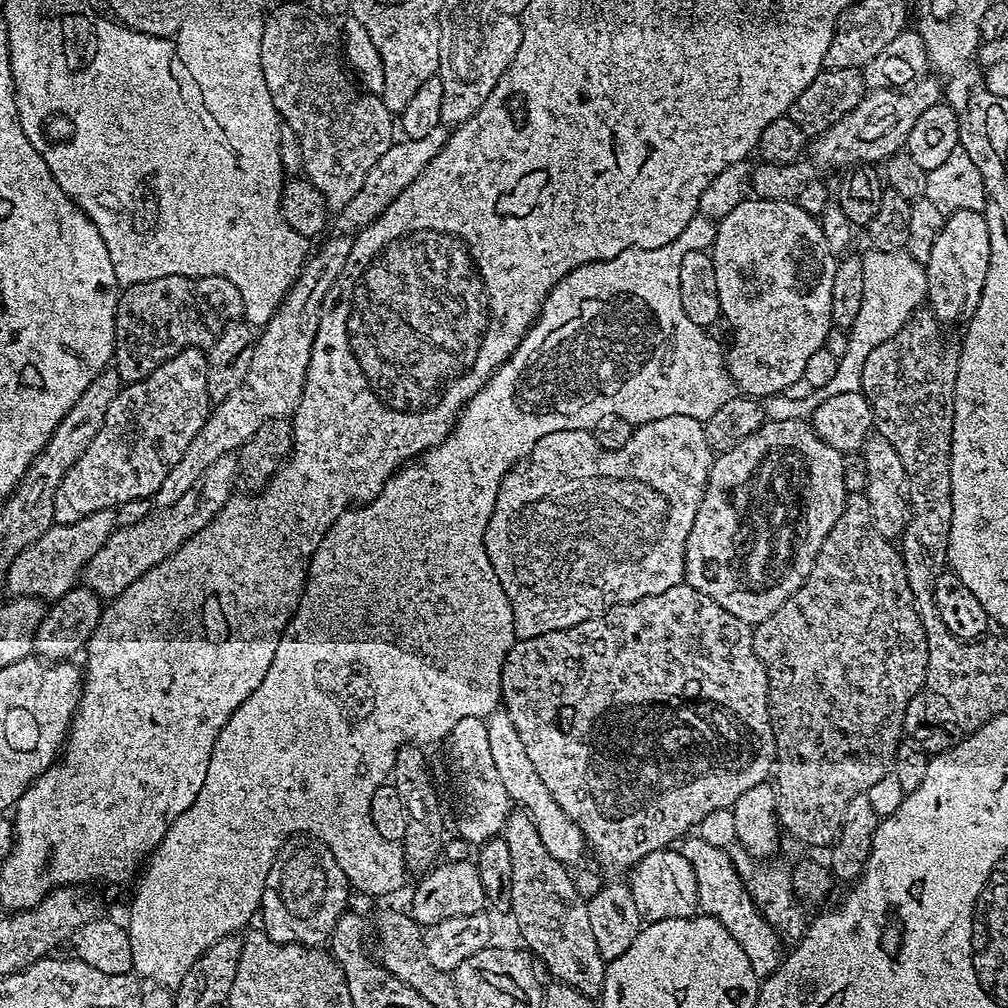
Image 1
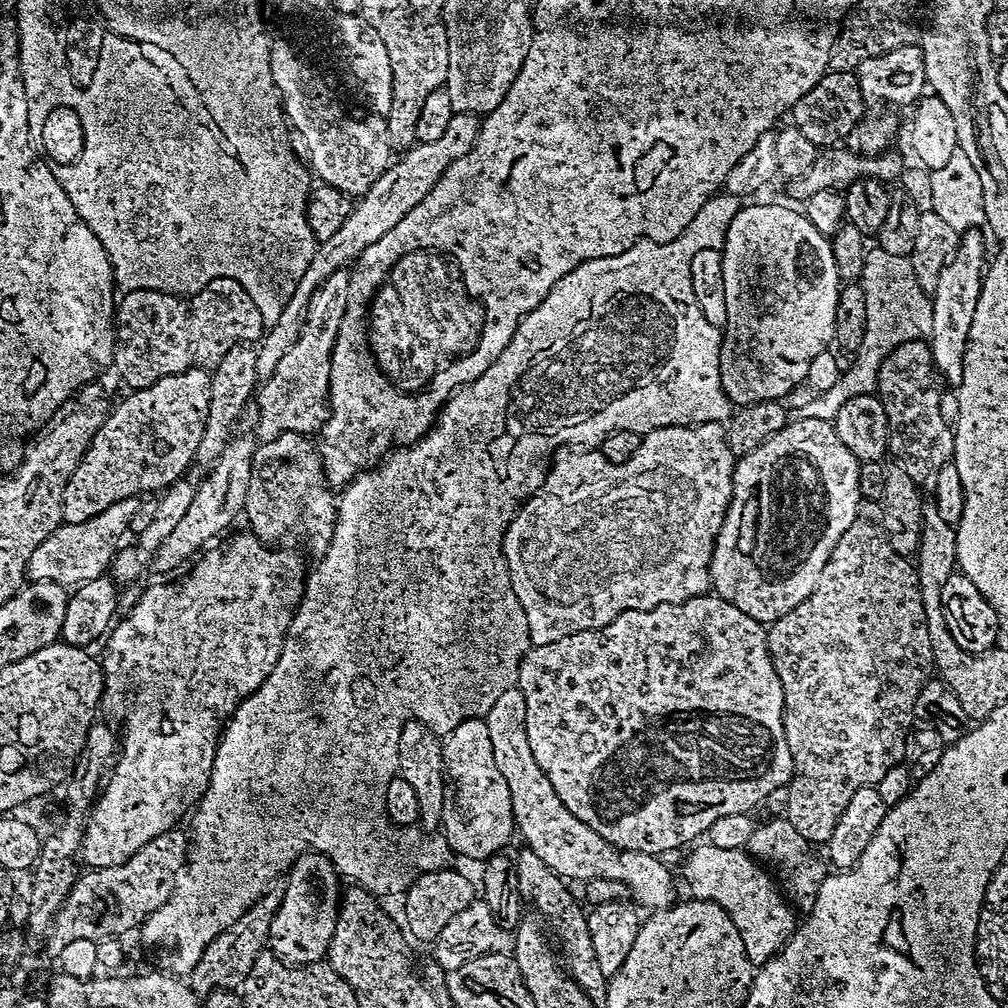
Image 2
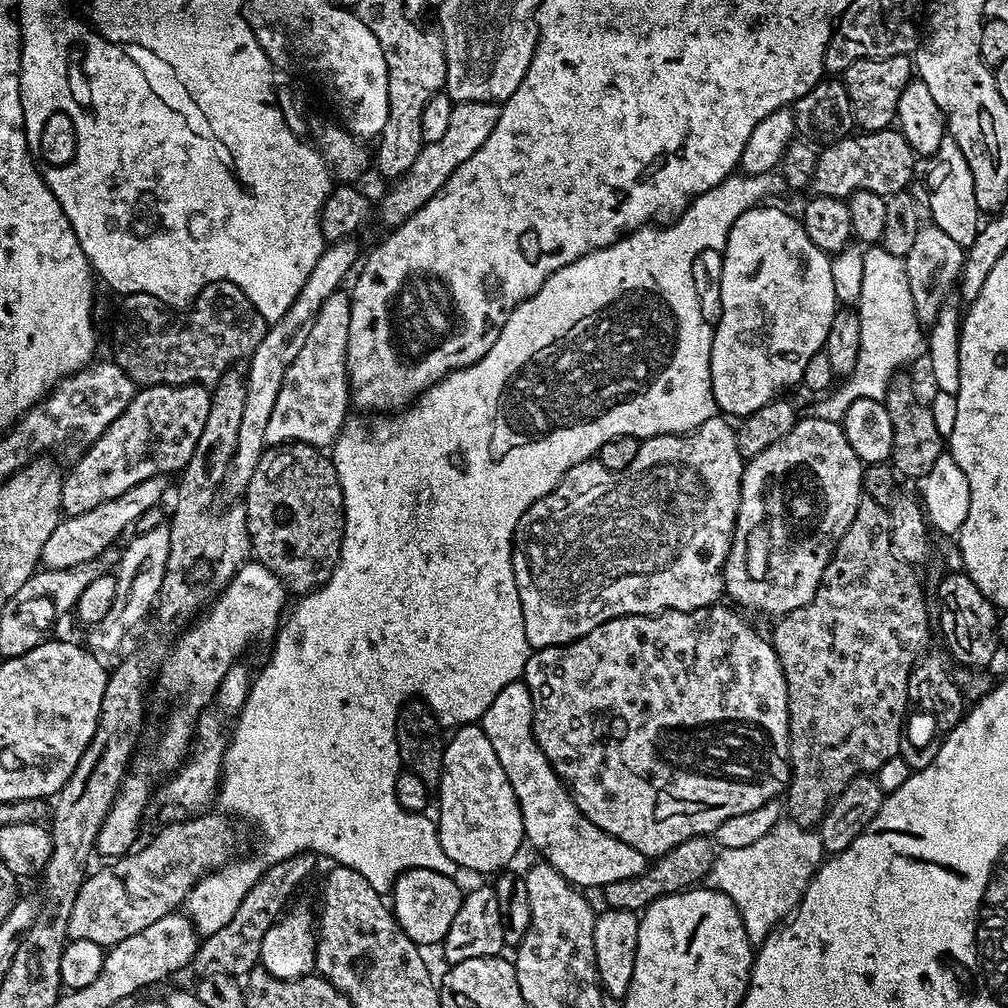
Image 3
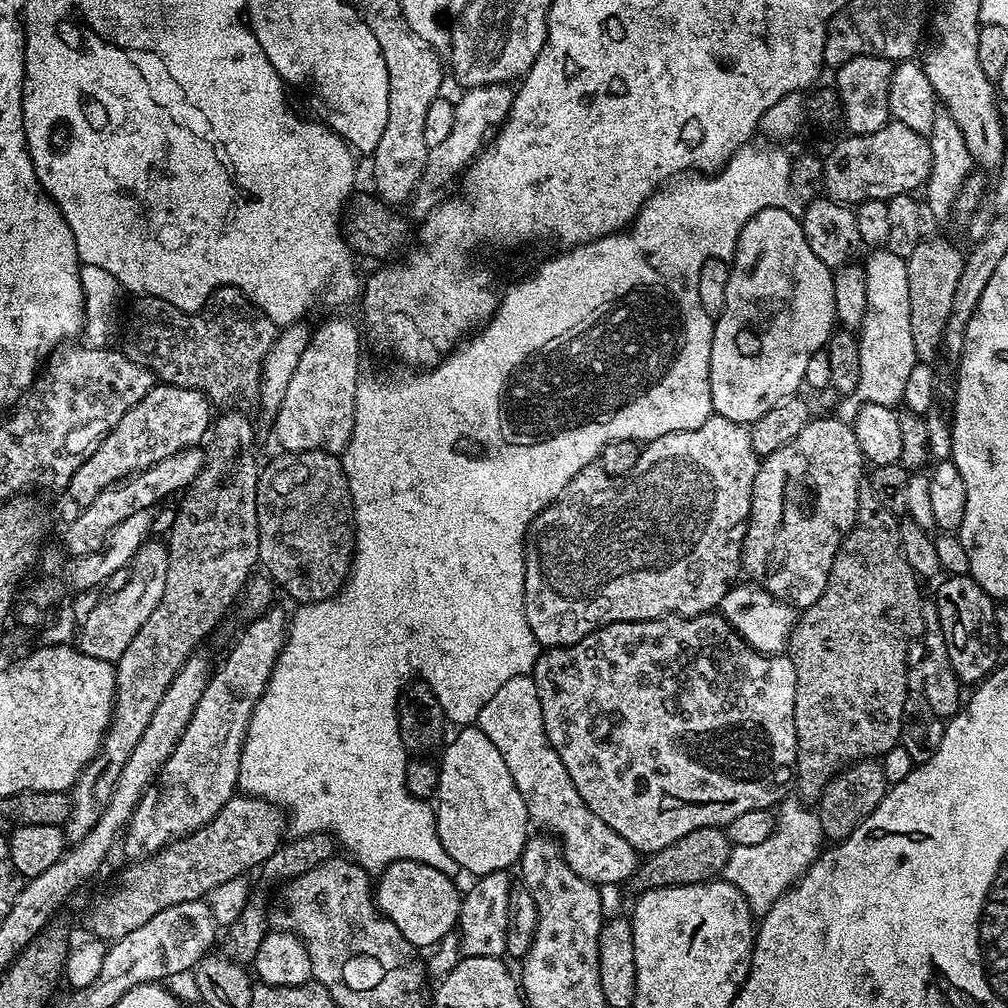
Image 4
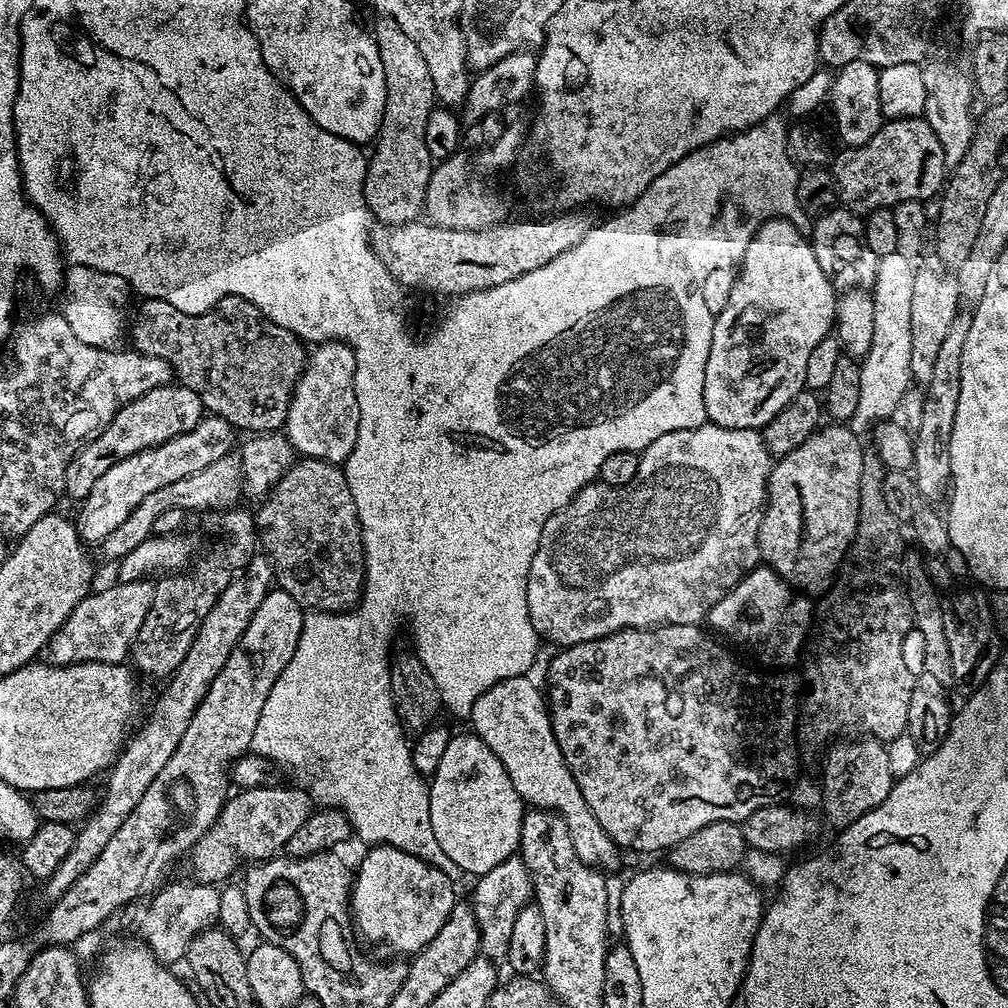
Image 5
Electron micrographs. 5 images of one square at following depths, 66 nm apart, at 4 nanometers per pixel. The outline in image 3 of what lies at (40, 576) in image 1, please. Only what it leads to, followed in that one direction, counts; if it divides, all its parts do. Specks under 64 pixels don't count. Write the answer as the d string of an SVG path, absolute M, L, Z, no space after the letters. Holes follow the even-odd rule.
M163 476L146 478L146 482L138 482L126 494L114 498L110 502L102 502L102 506L94 506L86 514L69 516L61 519L60 525L46 538L46 546L42 546L40 555L40 564L44 568L53 568L54 570L66 570L67 568L77 568L91 560L99 560L101 554L108 548L113 547L116 539L123 534L127 528L131 529L136 523L136 519L146 510L157 507L164 496L164 491L168 488L169 481Z

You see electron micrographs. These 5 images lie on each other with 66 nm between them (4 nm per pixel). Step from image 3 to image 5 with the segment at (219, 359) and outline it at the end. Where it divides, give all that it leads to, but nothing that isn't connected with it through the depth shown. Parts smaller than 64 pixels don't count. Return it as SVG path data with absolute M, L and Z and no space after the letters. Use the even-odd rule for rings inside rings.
M223 296L216 303L215 308L204 312L200 316L191 316L182 310L174 310L174 306L170 306L170 302L145 299L143 303L144 305L136 312L136 321L133 319L130 324L130 338L132 334L131 347L135 351L165 360L171 366L173 373L178 377L179 383L185 388L194 390L194 394L200 396L200 401L204 404L205 409L211 415L221 416L227 424L232 425L233 429L241 430L240 428L245 428L248 432L256 432L255 434L276 434L283 429L286 418L288 417L288 404L292 401L292 391L296 389L300 375L304 372L304 365L308 362L309 353L307 351L304 352L304 348L306 349L305 341L298 339L290 330L286 330L282 326L270 322L253 304L237 296Z

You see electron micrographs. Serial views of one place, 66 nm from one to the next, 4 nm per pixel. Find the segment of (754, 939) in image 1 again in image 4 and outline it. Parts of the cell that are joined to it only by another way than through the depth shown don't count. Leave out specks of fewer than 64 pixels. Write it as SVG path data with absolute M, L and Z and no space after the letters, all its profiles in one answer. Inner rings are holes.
M799 795L785 796L778 805L778 811L784 815L784 821L781 824L779 821L773 827L772 836L755 846L733 847L722 873L723 879L743 894L754 914L769 912L782 898L782 894L786 894L802 879L808 867L820 857L826 847L819 811L805 803Z

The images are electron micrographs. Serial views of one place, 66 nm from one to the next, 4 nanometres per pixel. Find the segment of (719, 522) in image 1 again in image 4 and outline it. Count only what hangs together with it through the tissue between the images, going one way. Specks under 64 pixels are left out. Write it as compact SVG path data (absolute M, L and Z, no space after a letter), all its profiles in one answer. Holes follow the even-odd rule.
M809 419L798 438L786 442L782 450L760 460L760 469L754 478L752 509L748 515L748 529L744 535L743 567L749 581L766 589L770 595L791 604L793 609L808 608L826 590L830 566L834 562L840 543L856 527L856 511L862 487L860 475L865 475L866 461L855 430L849 421Z

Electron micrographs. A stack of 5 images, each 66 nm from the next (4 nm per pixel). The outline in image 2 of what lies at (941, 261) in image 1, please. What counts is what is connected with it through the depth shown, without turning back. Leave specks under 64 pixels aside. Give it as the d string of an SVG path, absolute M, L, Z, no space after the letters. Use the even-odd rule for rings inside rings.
M976 226L968 227L959 233L960 240L958 236L954 251L942 266L934 290L930 293L932 317L930 318L930 334L926 337L926 343L932 349L932 365L936 367L939 379L943 383L945 380L950 386L949 389L952 390L959 388L962 382L962 362L970 332L970 322L978 306L980 285L986 271L984 236L976 229Z

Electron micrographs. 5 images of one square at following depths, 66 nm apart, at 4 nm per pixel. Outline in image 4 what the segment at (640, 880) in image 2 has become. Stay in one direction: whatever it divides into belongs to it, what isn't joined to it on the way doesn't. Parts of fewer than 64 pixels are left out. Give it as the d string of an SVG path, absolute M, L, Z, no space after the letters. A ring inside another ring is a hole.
M531 675L510 678L498 694L488 697L486 706L482 706L478 727L498 746L498 754L506 758L506 770L526 802L528 819L533 825L541 824L558 841L564 852L566 862L574 874L586 878L597 886L604 884L623 885L636 872L638 853L622 834L610 830L598 814L594 814L582 802L582 794L570 782L562 758L550 745L544 733L542 706L538 702L536 684Z

